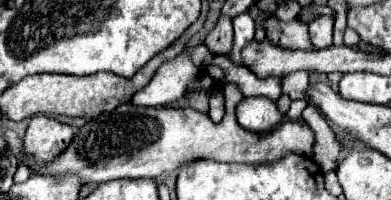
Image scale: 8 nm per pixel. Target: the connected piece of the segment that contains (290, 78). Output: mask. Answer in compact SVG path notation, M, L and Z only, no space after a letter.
M297 71L283 77L283 93L287 93L291 99L305 97L305 89L309 85L307 71Z

